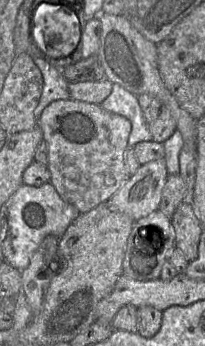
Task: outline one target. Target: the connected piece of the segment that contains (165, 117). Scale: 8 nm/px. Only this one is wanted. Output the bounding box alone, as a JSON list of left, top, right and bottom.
[137,94,176,143]

